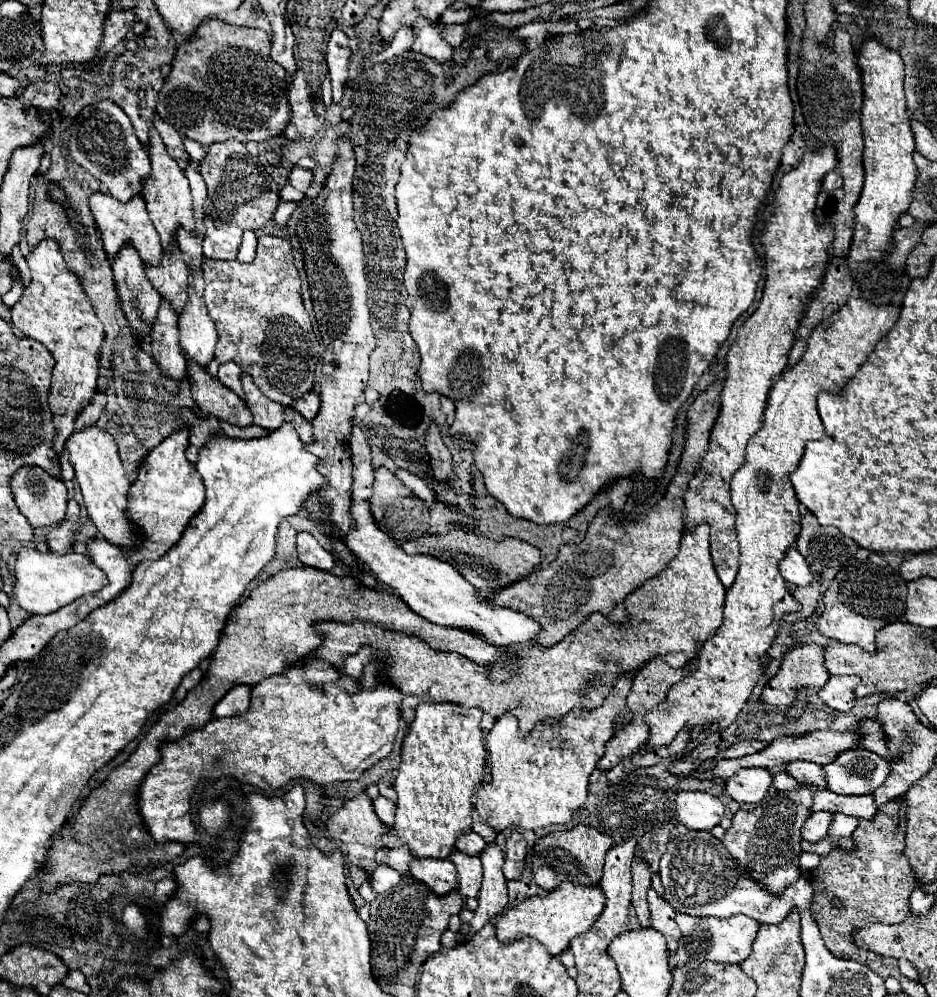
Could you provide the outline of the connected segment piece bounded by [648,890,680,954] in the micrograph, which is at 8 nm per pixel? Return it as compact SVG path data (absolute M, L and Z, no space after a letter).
M654 890L648 892L648 904L650 904L650 912L652 912L652 916L650 916L652 928L664 934L664 938L668 942L668 952L674 954L674 950L678 946L678 938L680 938L678 926L674 922L676 910L666 900L662 900Z

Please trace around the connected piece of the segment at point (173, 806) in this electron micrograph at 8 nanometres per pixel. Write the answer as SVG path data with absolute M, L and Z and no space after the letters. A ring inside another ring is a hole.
M362 648L358 654L348 656L344 662L344 672L338 672L330 664L322 660L306 660L300 666L288 668L284 674L270 676L256 684L250 692L250 708L246 714L232 718L212 718L210 724L202 728L192 728L180 740L162 742L160 744L160 762L150 768L138 788L138 812L142 814L142 822L148 834L158 842L182 842L182 844L198 844L200 832L196 830L194 820L182 820L190 812L192 792L216 782L222 776L230 776L236 782L256 786L260 790L276 790L286 786L294 778L308 778L318 786L326 786L332 782L358 780L368 768L376 766L382 758L392 752L394 736L400 728L400 712L398 702L402 694L386 682L380 682L374 690L360 690L358 694L348 694L342 688L336 688L336 682L342 674L358 680L362 676L362 668L376 656L372 648ZM310 682L322 684L322 688L312 688Z

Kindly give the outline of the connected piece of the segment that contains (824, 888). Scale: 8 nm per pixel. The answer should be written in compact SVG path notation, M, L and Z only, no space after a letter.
M902 798L890 800L878 810L878 814L872 820L860 820L858 828L852 834L852 838L856 842L854 852L834 850L830 854L824 854L820 858L820 866L816 870L812 870L810 876L808 876L808 880L814 888L812 912L814 912L814 920L818 922L818 928L820 928L820 934L822 934L822 940L824 940L826 948L838 958L854 960L854 962L860 962L860 964L868 966L872 972L876 972L884 980L888 976L894 976L898 980L906 980L898 970L898 960L874 956L874 952L862 952L862 950L854 948L852 934L856 930L860 930L862 926L866 928L866 926L872 926L876 922L880 922L880 924L898 924L898 922L906 920L906 916L910 914L908 898L910 898L912 888L916 886L916 880L914 880L912 868L910 868L910 864L906 860L906 854L904 854L904 832L906 832L906 804L904 804Z

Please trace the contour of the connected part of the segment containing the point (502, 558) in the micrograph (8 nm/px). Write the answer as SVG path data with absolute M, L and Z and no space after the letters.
M454 530L448 534L426 534L416 540L400 542L400 546L406 554L430 554L438 560L450 562L458 572L462 572L462 576L466 576L466 580L470 580L470 584L474 584L478 590L488 592L506 588L510 586L510 582L514 584L520 578L526 578L534 568L540 566L540 550L526 542L514 538L494 542L490 538L478 538L462 530Z

